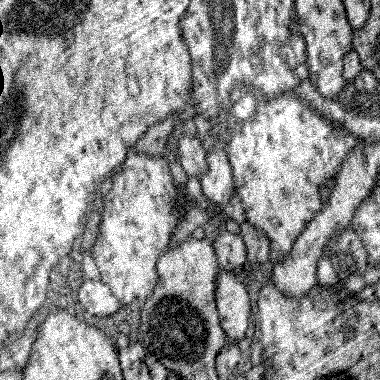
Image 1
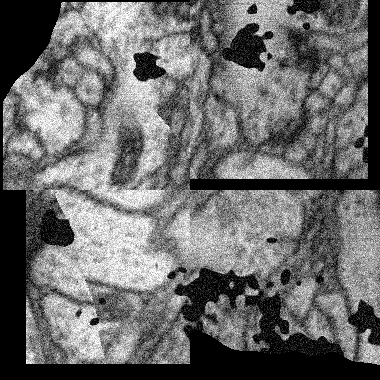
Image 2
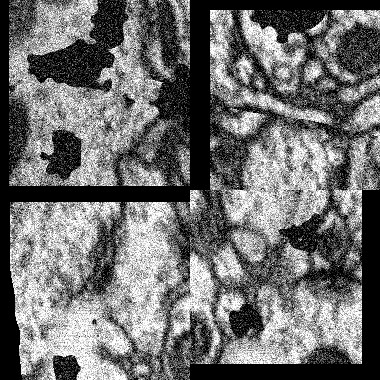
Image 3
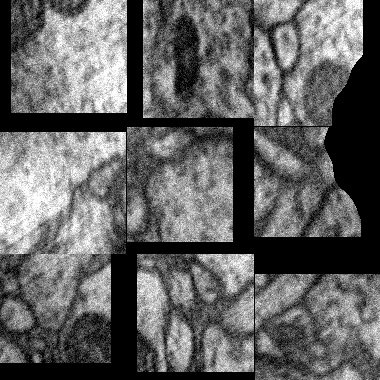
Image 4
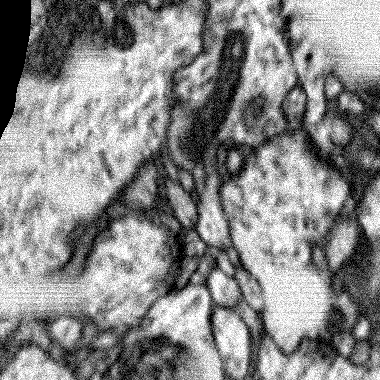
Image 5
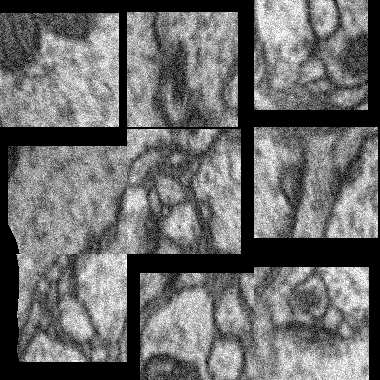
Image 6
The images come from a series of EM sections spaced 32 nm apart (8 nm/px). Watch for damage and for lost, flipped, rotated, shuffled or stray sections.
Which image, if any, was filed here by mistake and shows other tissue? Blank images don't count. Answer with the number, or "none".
2

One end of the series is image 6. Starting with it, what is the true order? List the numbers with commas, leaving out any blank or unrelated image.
6, 3, 4, 1, 5

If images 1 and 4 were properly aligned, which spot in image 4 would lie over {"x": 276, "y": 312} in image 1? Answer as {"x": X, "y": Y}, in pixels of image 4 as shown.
{"x": 217, "y": 351}

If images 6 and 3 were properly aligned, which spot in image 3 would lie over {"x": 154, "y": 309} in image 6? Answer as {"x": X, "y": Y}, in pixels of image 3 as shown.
{"x": 179, "y": 295}

